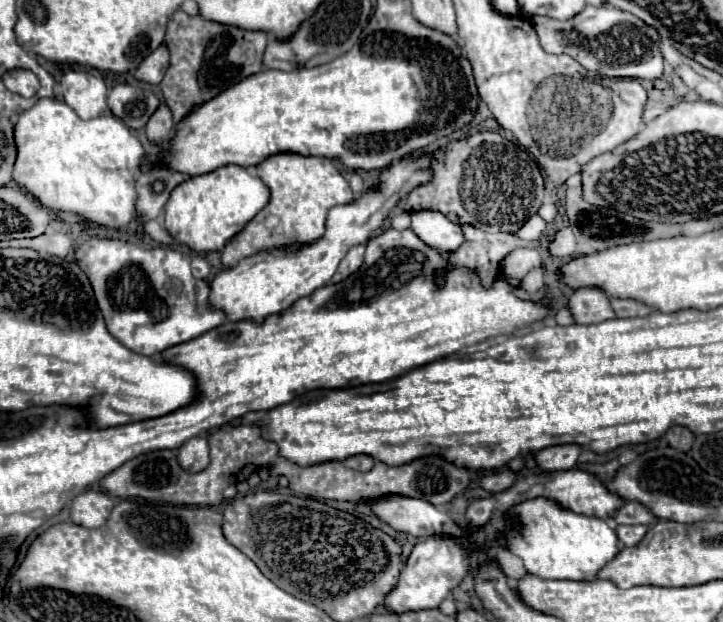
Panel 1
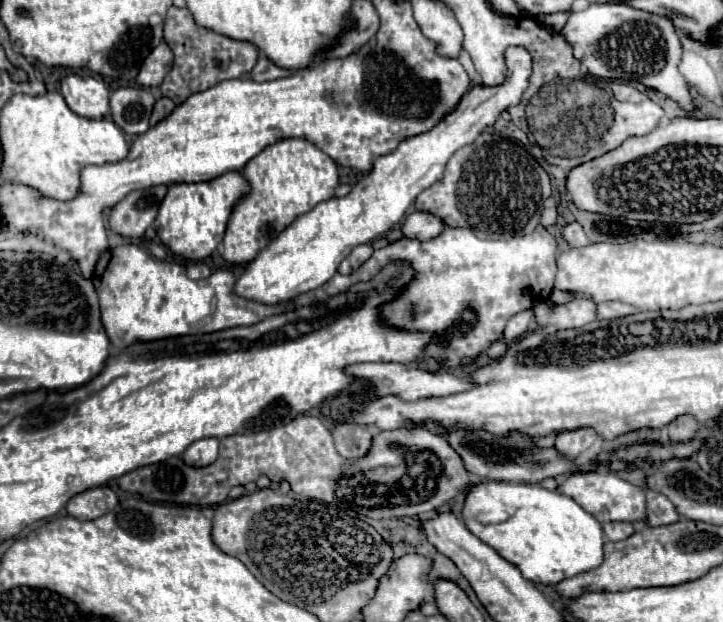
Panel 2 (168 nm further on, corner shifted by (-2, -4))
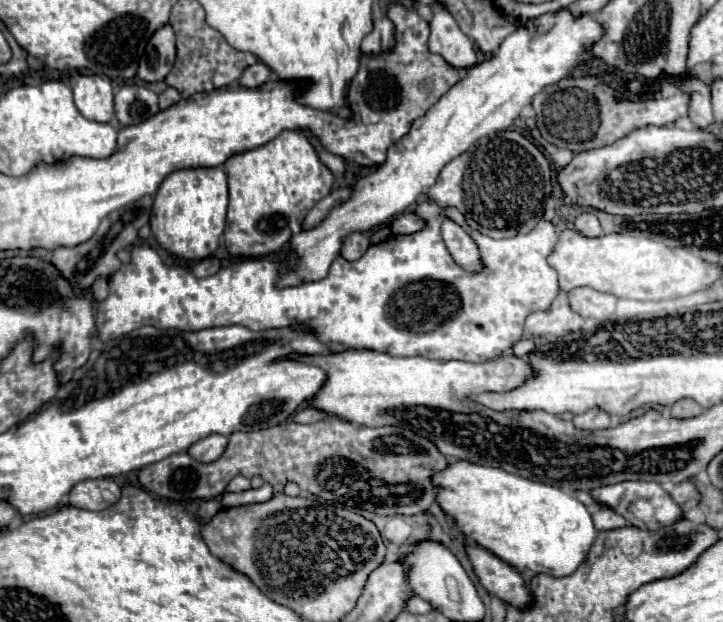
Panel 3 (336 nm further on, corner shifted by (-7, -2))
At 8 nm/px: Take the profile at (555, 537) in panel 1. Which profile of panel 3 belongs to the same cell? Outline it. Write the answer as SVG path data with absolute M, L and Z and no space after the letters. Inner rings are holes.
M454 462L448 470L436 474L436 490L438 504L446 514L450 514L462 532L478 542L480 546L494 552L498 558L514 566L516 570L530 570L534 574L550 574L550 576L568 576L578 570L578 566L586 560L598 530L594 528L592 516L582 502L562 492L556 486L534 482L528 478L520 478L516 474L508 474L506 470L496 470L490 466L476 466L472 462Z

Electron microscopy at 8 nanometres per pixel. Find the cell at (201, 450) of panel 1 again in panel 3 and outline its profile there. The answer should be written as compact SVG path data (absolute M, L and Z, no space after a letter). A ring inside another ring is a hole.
M210 434L208 438L202 438L200 442L192 444L188 448L188 454L192 458L196 458L198 462L214 462L226 450L226 444L228 444L226 436L222 436L222 434Z

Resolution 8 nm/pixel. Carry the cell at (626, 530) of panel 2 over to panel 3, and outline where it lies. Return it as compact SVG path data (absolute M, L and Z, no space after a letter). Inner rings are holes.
M600 506L600 508L592 510L592 520L596 522L596 530L600 530L600 532L616 530L616 528L626 526L626 520L620 514L616 514L614 510L606 508L606 506Z

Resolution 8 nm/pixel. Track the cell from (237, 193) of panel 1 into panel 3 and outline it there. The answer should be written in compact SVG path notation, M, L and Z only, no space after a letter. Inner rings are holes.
M196 168L172 172L154 196L150 226L158 244L184 258L202 260L216 252L226 224L228 176L224 168Z

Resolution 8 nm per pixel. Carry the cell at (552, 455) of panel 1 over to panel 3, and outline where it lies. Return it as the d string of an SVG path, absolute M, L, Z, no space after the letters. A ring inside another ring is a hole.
M588 410L584 414L574 416L572 422L578 430L602 430L602 428L610 428L614 424L612 416L608 416L602 410Z

